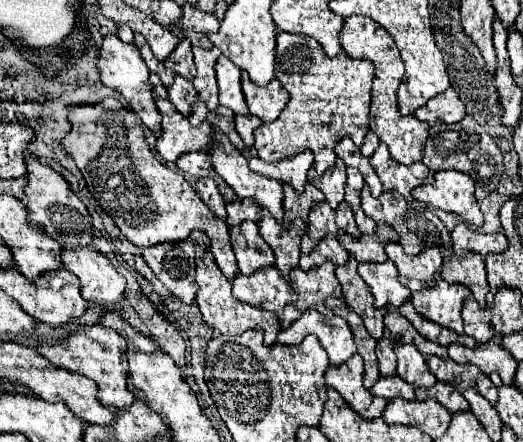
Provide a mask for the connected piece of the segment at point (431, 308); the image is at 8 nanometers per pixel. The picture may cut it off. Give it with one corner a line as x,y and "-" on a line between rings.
435,275
435,281
431,287
421,289
411,297
417,313
461,335
463,333
461,307
463,307
463,299
469,293
471,291
465,285
447,283
441,279
441,275

